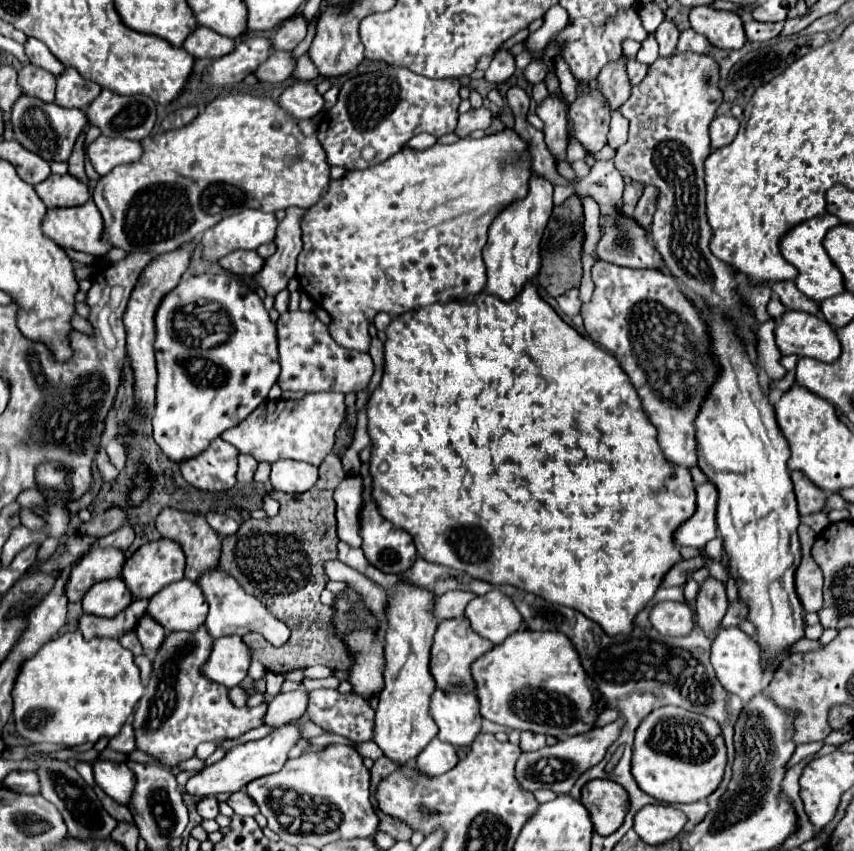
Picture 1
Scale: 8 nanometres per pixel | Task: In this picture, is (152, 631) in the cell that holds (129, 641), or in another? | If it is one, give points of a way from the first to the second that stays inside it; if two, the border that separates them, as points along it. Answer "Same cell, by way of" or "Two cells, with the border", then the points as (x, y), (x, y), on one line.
Two cells, with the border (135, 630), (136, 636), (139, 638), (140, 644), (142, 645), (143, 654)

